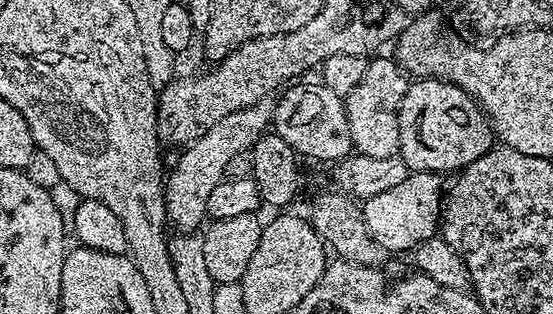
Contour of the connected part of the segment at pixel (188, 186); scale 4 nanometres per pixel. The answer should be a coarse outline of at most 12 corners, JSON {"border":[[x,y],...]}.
{"border":[[265,101],[215,121],[163,183],[165,218],[206,222],[227,161],[270,130]]}

